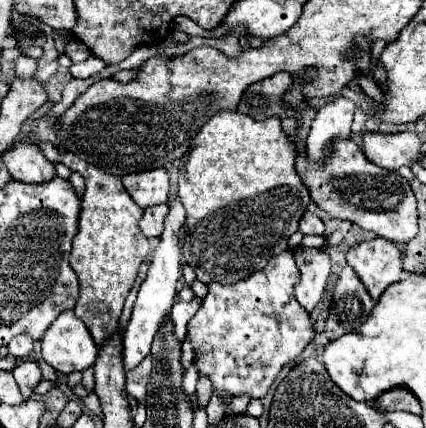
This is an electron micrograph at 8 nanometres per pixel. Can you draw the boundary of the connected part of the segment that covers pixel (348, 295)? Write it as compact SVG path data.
M345 265L337 279L329 317L325 321L327 339L337 339L345 333L359 329L373 307L375 301L367 293L357 273L349 265Z

